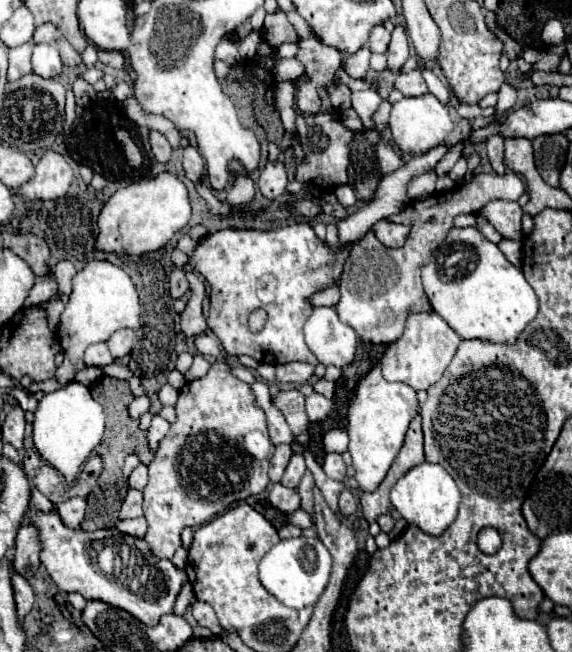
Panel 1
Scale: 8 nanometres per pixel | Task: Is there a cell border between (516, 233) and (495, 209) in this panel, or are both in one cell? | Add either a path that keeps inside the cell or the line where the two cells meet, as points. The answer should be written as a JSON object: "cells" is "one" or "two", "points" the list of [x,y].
{"cells":"one","points":[[504,223]]}

